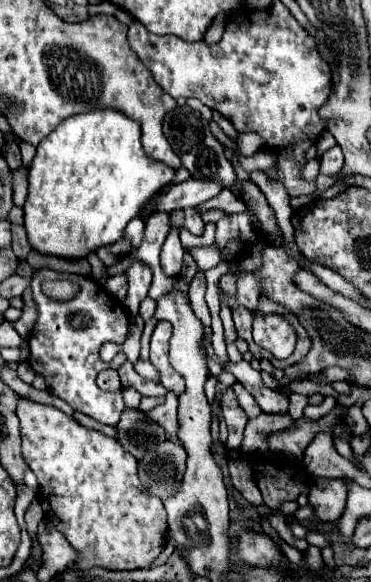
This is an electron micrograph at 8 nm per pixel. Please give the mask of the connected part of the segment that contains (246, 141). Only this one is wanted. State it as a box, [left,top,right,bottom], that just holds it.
[237,133,263,155]

